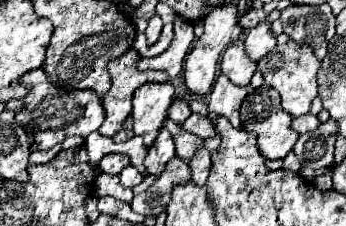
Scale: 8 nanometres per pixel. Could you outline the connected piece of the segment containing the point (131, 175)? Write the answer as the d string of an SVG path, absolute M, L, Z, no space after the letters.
M129 165L129 167L125 167L125 169L119 173L119 179L121 179L121 185L123 185L123 187L133 189L135 185L139 185L139 183L143 181L143 175L141 175L133 165Z

